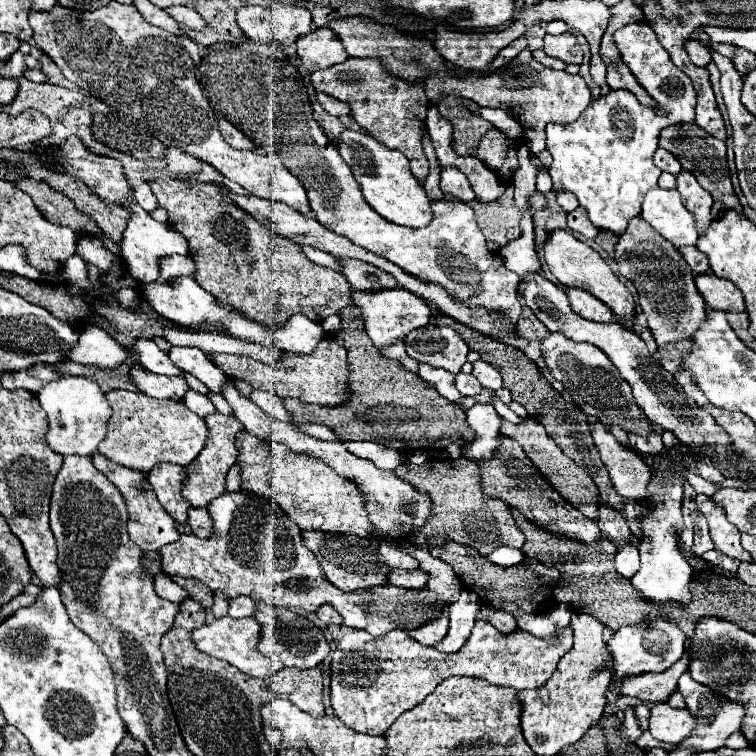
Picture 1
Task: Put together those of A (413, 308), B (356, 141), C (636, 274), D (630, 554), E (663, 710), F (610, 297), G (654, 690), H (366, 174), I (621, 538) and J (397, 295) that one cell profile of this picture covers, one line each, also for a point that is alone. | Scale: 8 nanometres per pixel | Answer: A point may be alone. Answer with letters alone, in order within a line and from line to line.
A J
B H
C
D
E
F
G
I

